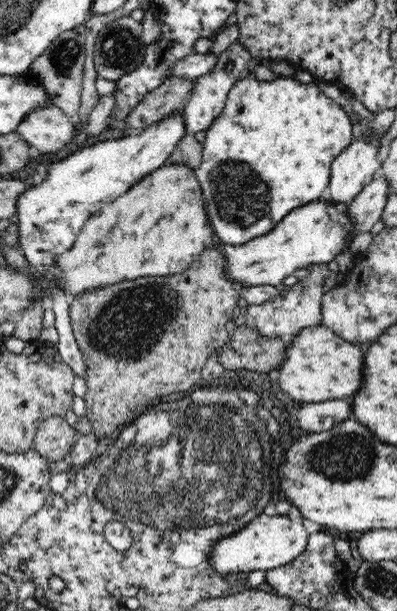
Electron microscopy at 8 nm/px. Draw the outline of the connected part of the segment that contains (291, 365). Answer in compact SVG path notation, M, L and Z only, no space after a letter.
M322 323L307 326L291 337L279 369L272 373L271 384L289 397L291 403L319 403L349 397L359 387L363 346L338 337Z

